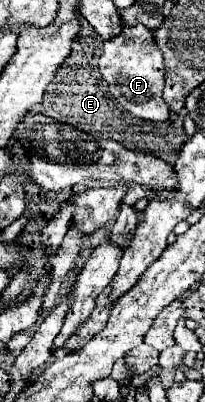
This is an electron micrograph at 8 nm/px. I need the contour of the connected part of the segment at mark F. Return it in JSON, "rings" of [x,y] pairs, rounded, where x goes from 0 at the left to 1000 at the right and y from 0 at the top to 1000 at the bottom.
{"rings":[[[600,67],[600,77],[502,107],[483,172],[532,206],[551,241],[659,291],[727,301],[805,301],[824,271],[785,241],[795,231],[795,137],[746,97],[746,82],[698,67]]]}

